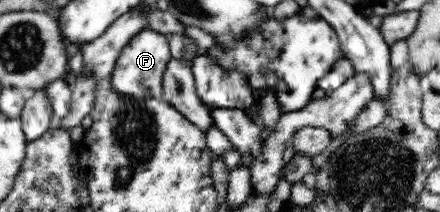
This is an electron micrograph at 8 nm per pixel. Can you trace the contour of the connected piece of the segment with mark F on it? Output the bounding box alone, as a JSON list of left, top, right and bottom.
[112,28,172,100]

